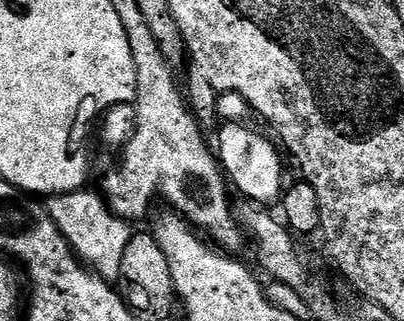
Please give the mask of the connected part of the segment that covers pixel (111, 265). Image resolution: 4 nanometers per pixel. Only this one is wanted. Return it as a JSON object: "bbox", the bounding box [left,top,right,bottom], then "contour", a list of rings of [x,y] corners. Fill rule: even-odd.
{"bbox":[46,188,134,282],"contour":[[[83,188],[65,195],[51,196],[47,199],[46,211],[67,238],[68,244],[75,249],[77,257],[104,280],[116,282],[121,274],[123,251],[134,232],[129,221],[113,215],[107,201],[97,191],[88,191]]]}

